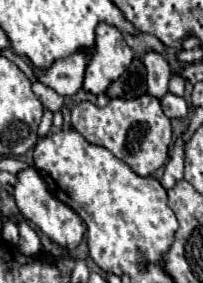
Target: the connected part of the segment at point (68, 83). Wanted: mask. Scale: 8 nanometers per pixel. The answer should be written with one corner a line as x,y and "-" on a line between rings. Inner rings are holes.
75,52
67,58
61,58
57,60
49,70
45,72
39,72
27,58
25,62
35,70
37,78
53,88
57,94
61,96
73,96
81,86
83,86
83,74
85,74
85,68
89,64
89,52

